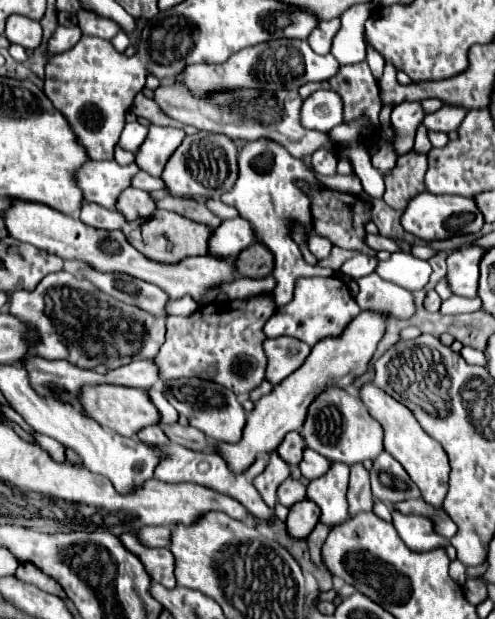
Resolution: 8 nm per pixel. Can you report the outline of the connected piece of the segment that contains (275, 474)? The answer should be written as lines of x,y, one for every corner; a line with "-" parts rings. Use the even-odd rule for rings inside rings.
272,453
268,467
254,479
254,487
258,489
258,493
262,495
266,505
270,505
270,509
274,509
274,505
276,505
276,491
278,491
280,483
288,475
290,475
288,463
284,463
276,453

